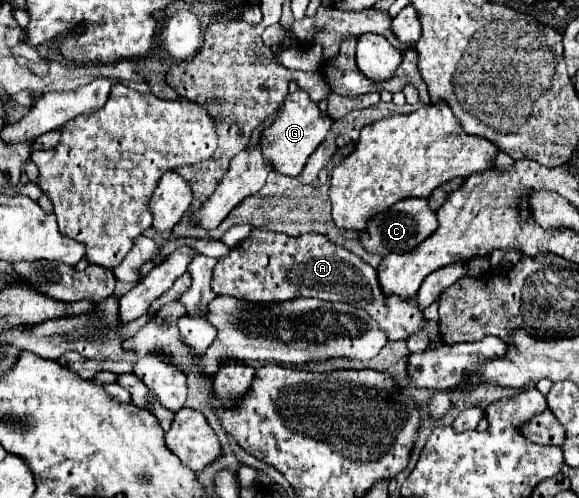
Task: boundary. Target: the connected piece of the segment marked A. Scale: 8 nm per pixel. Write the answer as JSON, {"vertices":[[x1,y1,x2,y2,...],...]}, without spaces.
{"vertices":[[256,227,248,239,244,239,238,247,230,251,228,257,216,263,212,273,212,291,216,295,234,295,252,303,278,303,294,297,316,297,322,301,342,301,348,305,358,305,358,309,366,309,366,313,374,317,374,321,378,321,380,329,388,333,388,339,410,337,418,333,424,325,424,317,418,313,416,307,412,307,408,301,402,301,400,297,382,293,376,269,372,269,366,261,346,251,344,247,334,245,322,233,304,233,300,237,290,237,284,233,270,231,266,227]]}

